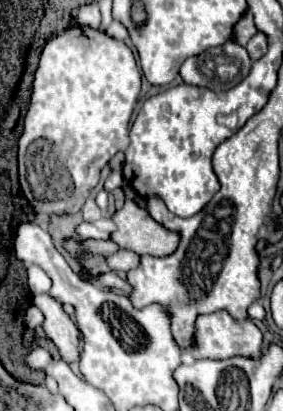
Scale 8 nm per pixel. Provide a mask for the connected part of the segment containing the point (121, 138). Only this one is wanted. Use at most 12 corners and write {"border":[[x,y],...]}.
{"border":[[47,41],[19,139],[39,213],[77,213],[129,145],[133,51]]}

